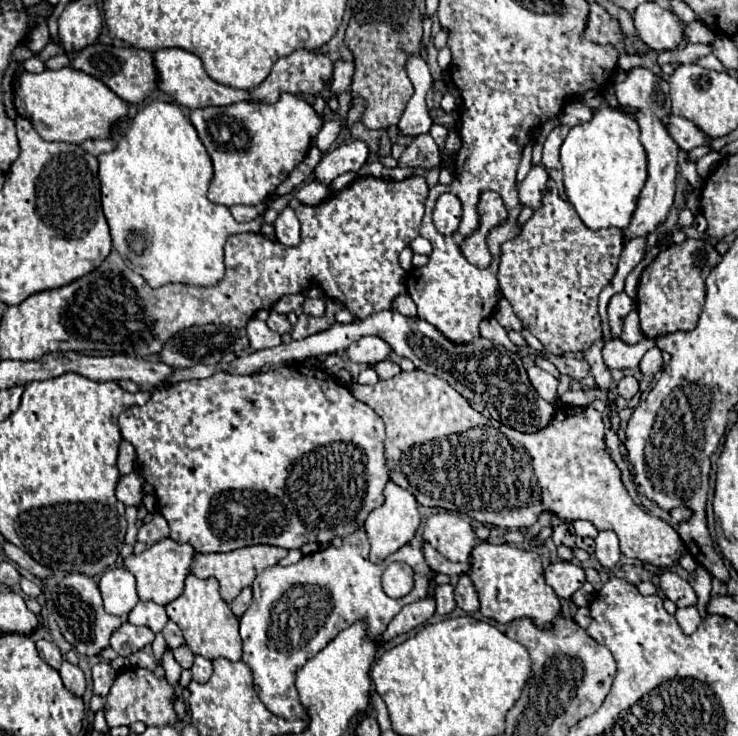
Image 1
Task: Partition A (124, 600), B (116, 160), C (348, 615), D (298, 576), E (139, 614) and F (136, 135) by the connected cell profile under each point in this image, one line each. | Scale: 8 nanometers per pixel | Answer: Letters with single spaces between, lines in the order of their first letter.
A
B F
C D
E

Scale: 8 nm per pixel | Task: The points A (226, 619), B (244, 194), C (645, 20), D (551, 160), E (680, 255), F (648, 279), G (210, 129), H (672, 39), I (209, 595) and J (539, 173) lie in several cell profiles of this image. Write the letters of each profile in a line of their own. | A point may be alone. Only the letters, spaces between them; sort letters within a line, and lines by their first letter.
A I
B G
C H
D
E F
J

